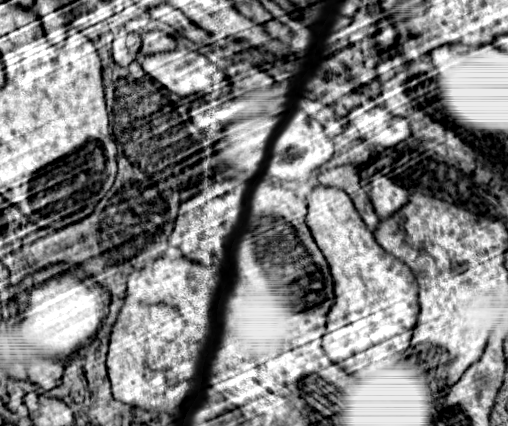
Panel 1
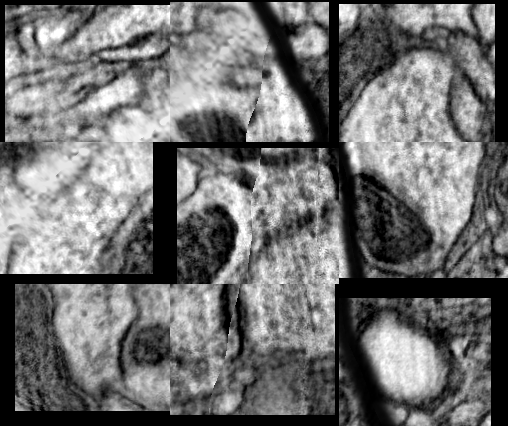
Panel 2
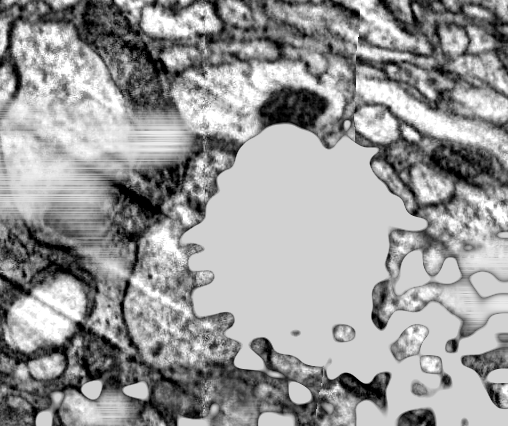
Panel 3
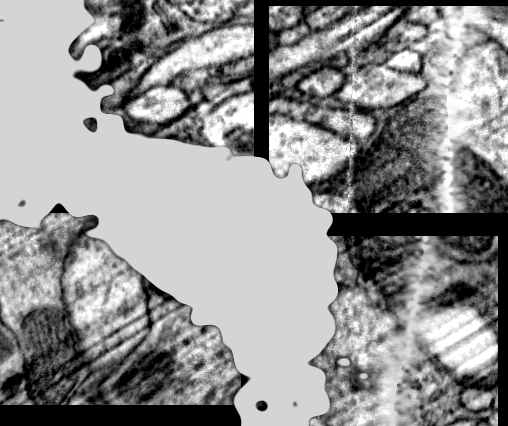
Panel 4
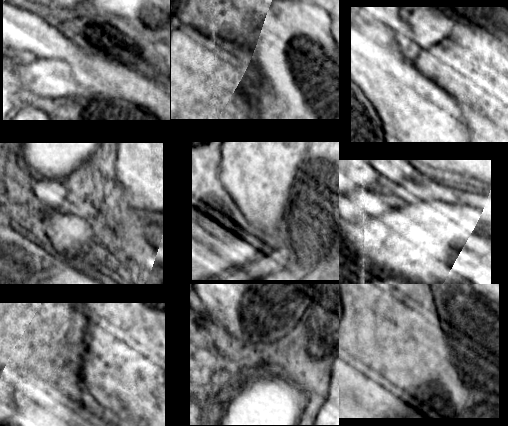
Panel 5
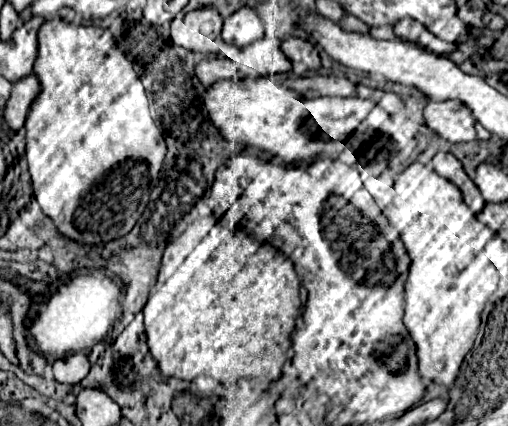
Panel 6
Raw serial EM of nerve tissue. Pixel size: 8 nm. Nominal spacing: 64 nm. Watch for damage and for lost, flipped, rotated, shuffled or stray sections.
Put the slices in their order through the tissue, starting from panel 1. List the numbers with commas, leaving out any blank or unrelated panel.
1, 4, 5, 6, 3, 2

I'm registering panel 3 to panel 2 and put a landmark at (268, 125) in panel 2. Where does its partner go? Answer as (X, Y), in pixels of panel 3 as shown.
(241, 124)

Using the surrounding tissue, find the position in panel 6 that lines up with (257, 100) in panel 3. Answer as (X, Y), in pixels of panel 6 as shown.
(287, 111)

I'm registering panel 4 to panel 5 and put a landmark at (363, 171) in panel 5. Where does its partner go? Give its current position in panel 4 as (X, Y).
(352, 86)

